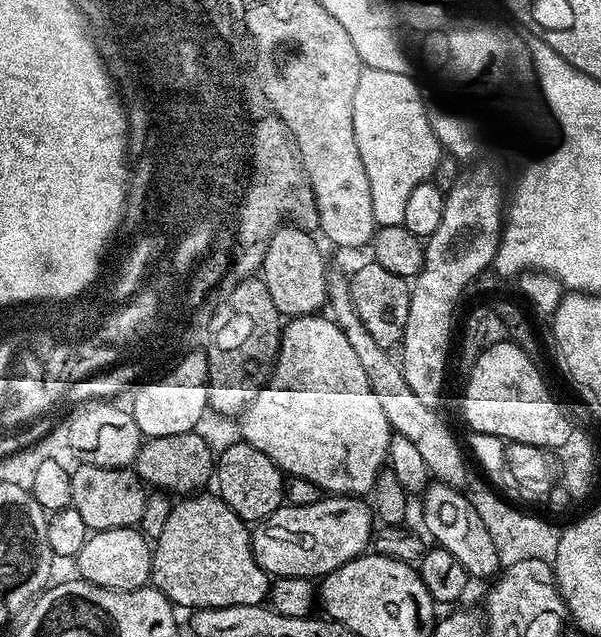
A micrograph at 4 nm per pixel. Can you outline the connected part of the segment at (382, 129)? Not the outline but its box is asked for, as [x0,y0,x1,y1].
[354,67,444,225]

